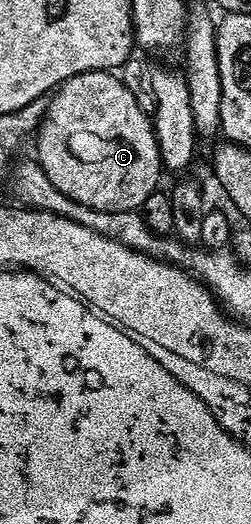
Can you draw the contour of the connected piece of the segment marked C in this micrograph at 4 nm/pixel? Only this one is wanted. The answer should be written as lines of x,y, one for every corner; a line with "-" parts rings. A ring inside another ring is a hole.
88,71
82,75
71,77
66,83
62,83
48,102
49,111
46,113
45,119
42,120
40,128
35,135
35,140
37,140
35,159
40,163
43,172
50,178
55,189
60,191
60,193
66,194
67,197
78,202
79,205
89,206
91,210
101,210
103,213
140,212
141,206
147,201
147,197
154,195
162,186
161,175
163,176
163,168
161,166
157,135
153,131
153,120
140,109
139,102
132,95
131,90
127,89
123,79
108,71

